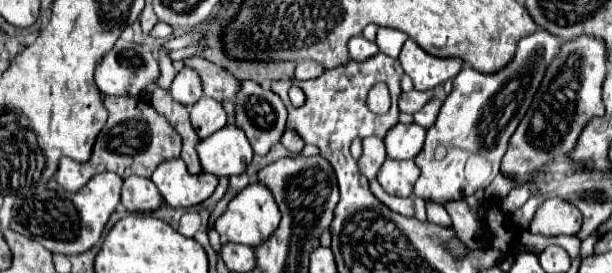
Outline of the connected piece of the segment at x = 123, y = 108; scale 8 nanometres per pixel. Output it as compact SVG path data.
M105 96L105 108L109 110L109 120L97 136L97 142L95 142L89 162L81 164L71 158L63 158L59 162L59 170L55 174L55 180L67 192L81 190L95 174L101 174L105 170L115 172L121 178L127 178L127 176L151 178L153 170L161 162L179 158L179 154L181 154L181 136L165 120L165 116L157 114L155 108L151 104L147 104L145 100Z

